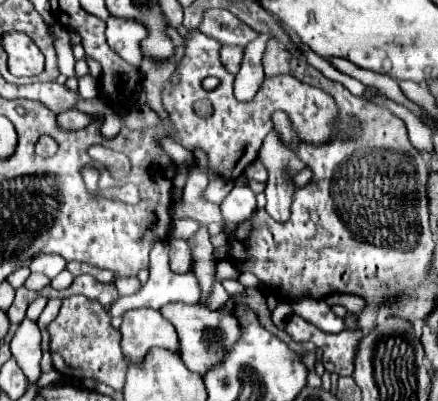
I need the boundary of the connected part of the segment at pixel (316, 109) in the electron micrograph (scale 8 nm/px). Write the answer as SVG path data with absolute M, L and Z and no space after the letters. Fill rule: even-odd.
M200 30L188 32L184 58L180 60L176 74L178 74L179 83L171 86L168 82L162 88L162 104L170 114L170 124L176 132L174 142L190 152L202 150L208 156L210 170L220 178L232 180L234 166L242 160L244 154L246 154L246 166L256 160L262 140L272 130L272 114L276 110L284 110L292 120L294 128L300 132L300 138L308 140L310 144L324 144L336 134L334 122L336 122L338 110L332 96L288 74L266 76L264 84L260 86L260 92L250 102L238 102L230 84L234 82L234 74L228 72L220 62L220 42L204 36ZM206 76L218 76L220 86L216 88L216 92L202 90L200 82ZM202 98L212 100L212 106L214 106L214 114L208 118L200 118L192 110L192 104Z

